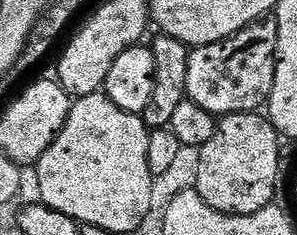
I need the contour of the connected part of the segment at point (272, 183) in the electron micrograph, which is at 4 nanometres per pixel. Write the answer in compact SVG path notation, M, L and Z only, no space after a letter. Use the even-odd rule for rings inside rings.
M259 113L224 115L218 120L213 138L198 148L199 168L195 171L194 190L213 209L226 215L252 215L276 202L275 186L279 183L279 142L281 136L271 120Z

